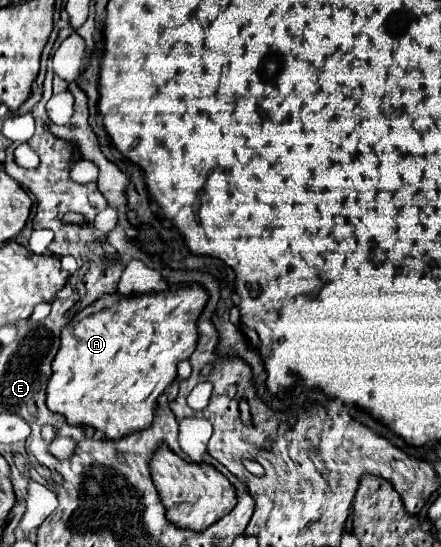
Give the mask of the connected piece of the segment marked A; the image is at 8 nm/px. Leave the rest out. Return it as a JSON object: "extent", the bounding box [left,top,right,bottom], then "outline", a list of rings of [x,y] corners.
{"extent":[46,286,208,440],"outline":[[[174,286],[160,294],[106,294],[80,310],[62,328],[62,344],[52,362],[52,378],[46,388],[48,410],[62,414],[68,424],[92,426],[106,440],[120,440],[146,430],[154,420],[156,398],[176,380],[178,362],[188,360],[196,348],[196,322],[206,302],[208,294],[200,286]]]}

